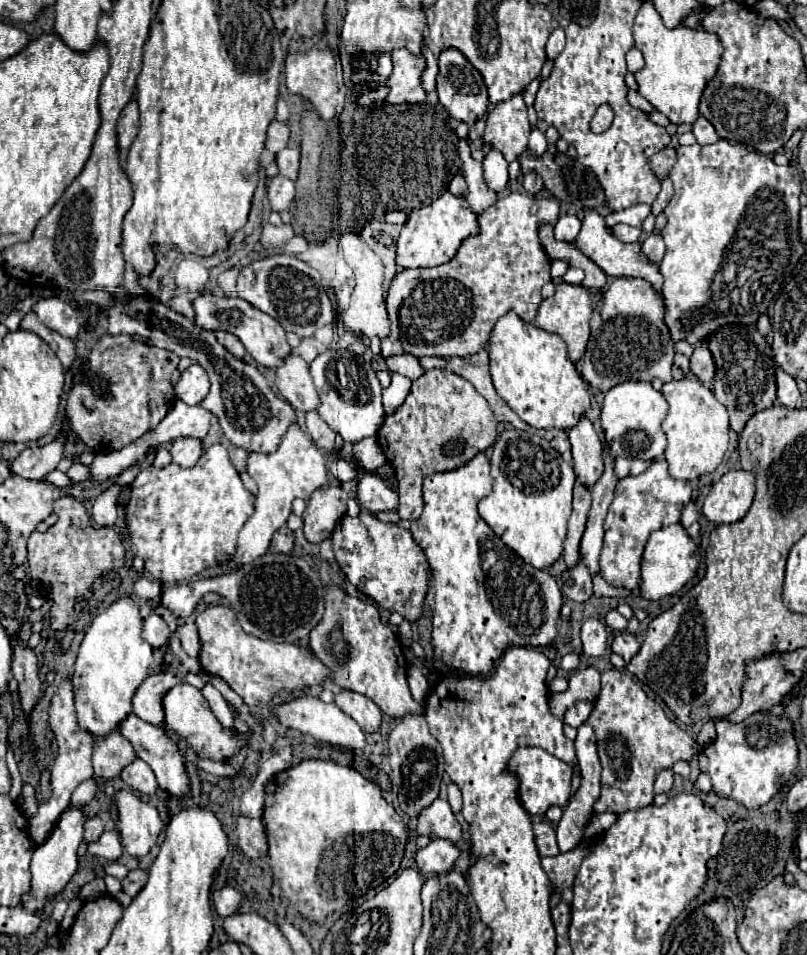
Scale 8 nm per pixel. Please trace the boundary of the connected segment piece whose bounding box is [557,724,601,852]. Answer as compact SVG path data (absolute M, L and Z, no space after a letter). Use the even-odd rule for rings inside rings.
M589 724L579 726L577 730L577 738L575 738L575 750L577 750L577 760L579 760L579 768L581 768L581 786L577 788L577 792L573 794L573 798L569 800L569 804L563 810L563 816L557 824L557 844L561 852L569 852L573 850L581 840L583 840L583 830L589 824L589 818L595 814L593 804L595 798L599 798L599 790L601 790L601 764L599 764L599 756L597 756L597 746L595 746L595 732Z

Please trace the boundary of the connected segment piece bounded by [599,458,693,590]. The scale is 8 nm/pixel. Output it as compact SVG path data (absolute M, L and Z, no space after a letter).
M653 460L649 470L639 476L627 476L617 482L615 498L609 506L609 514L605 518L605 542L599 558L601 576L609 586L637 590L641 582L641 558L643 548L651 532L661 530L665 526L677 524L681 520L681 510L691 502L693 488L685 480L675 480L667 472L667 462Z

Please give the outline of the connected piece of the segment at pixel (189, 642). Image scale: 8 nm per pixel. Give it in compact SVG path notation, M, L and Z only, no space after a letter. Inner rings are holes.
M185 622L177 628L177 636L181 640L181 646L183 650L191 656L191 658L197 658L199 656L199 650L201 650L201 642L199 642L199 634L197 634L197 626L195 622Z

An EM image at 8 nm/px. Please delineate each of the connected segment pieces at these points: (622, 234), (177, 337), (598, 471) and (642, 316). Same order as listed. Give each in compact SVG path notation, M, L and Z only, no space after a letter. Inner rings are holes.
M615 224L613 228L609 228L611 234L615 234L615 238L619 238L621 242L639 242L639 234L641 228L633 228L627 224Z
M87 290L87 292L73 292L73 298L81 304L93 302L103 312L109 314L109 334L129 334L131 338L159 346L165 350L175 352L177 356L187 356L199 366L205 368L211 380L211 390L207 398L201 402L209 408L223 426L223 434L227 440L243 448L247 452L261 452L271 454L277 450L287 426L297 422L297 412L291 408L287 400L281 400L267 384L265 376L251 364L235 358L229 354L215 338L213 332L195 326L189 318L179 312L165 308L163 304L153 304L149 298L139 298L135 304L121 302L111 298L105 290Z
M583 416L573 428L567 430L567 436L571 442L577 480L585 486L593 486L603 474L603 444L597 430L593 428L591 420Z
M617 278L607 292L603 292L601 302L597 304L593 318L591 318L591 338L583 356L581 376L589 382L591 388L599 392L607 392L609 388L639 380L639 382L653 382L659 378L661 382L671 382L671 366L675 356L675 344L671 342L671 334L663 322L663 298L653 290L653 286L641 278Z

